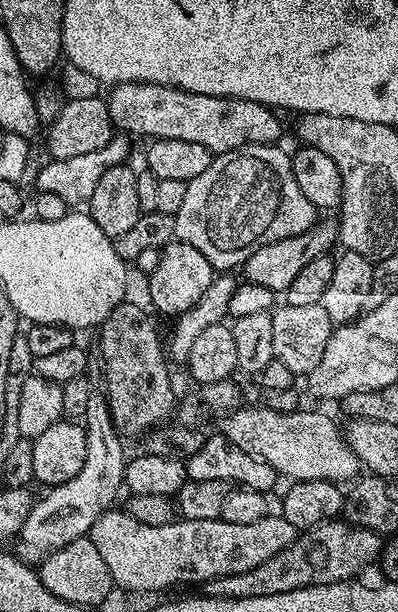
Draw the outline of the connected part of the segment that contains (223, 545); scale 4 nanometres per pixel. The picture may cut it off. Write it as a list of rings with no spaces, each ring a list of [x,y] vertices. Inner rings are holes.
[[[113,507],[96,520],[90,536],[94,547],[98,547],[98,555],[102,555],[106,562],[106,571],[110,571],[113,586],[120,588],[121,585],[132,593],[156,593],[159,589],[168,589],[171,585],[182,584],[183,581],[205,583],[216,577],[250,571],[286,548],[297,538],[298,531],[283,515],[269,515],[258,519],[258,523],[249,525],[226,523],[219,519],[176,519],[166,526],[147,526],[146,523],[140,523],[138,519],[132,518],[123,508]]]

